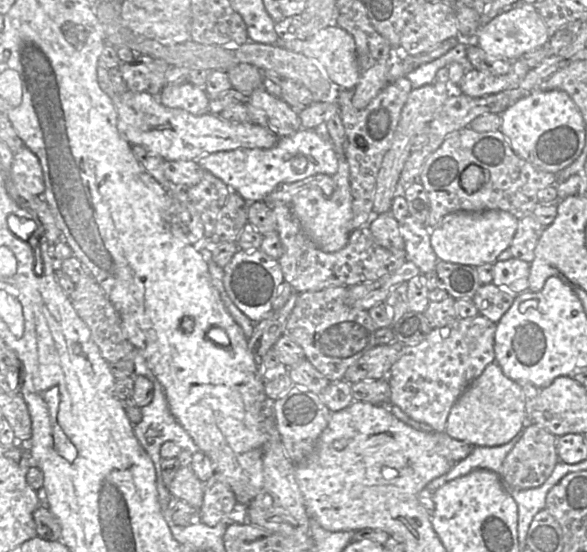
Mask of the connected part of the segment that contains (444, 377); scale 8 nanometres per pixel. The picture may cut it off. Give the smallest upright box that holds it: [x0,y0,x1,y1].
[388,314,496,431]

